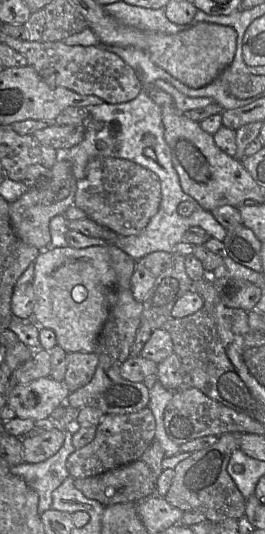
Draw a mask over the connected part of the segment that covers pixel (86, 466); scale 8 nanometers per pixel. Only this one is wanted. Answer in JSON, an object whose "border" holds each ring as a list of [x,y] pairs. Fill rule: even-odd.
{"border":[[[149,407],[127,414],[104,414],[96,428],[95,438],[86,446],[75,449],[66,460],[71,477],[98,475],[141,459],[155,440],[155,417]]]}

